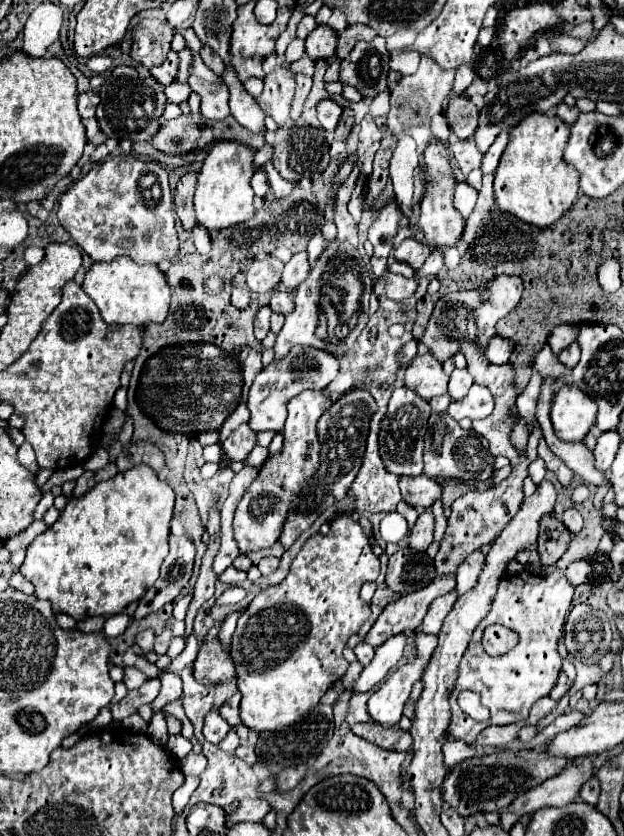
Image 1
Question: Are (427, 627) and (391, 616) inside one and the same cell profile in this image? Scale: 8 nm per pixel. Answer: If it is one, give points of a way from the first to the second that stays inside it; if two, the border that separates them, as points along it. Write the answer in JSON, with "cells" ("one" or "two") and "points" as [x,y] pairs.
{"cells":"two","points":[[419,630],[422,621],[426,616],[428,607],[438,597],[441,597],[442,595],[445,595],[446,593],[450,593],[450,591],[455,590]]}

